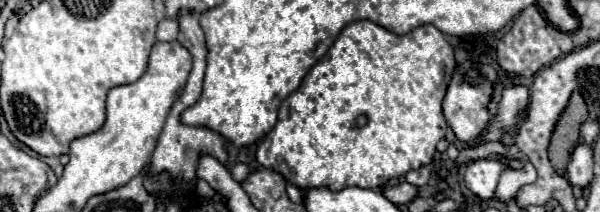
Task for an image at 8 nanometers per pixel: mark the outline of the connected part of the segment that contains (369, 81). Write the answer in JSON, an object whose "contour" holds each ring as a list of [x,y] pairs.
{"contour":[[[354,21],[350,25],[346,25],[342,29],[342,33],[338,35],[338,39],[334,41],[334,45],[330,47],[330,51],[308,71],[308,75],[304,77],[302,85],[282,101],[280,111],[278,111],[278,123],[276,127],[262,139],[262,143],[258,145],[256,157],[258,163],[264,165],[266,169],[272,169],[280,175],[284,175],[286,181],[294,183],[296,187],[302,189],[316,189],[316,187],[328,187],[330,191],[340,191],[344,187],[364,187],[364,189],[378,189],[380,185],[388,183],[392,177],[404,177],[408,171],[418,169],[422,165],[432,163],[434,153],[436,153],[436,143],[446,135],[448,123],[442,115],[442,99],[446,95],[446,87],[450,83],[452,73],[454,73],[456,61],[454,61],[454,51],[450,47],[446,36],[442,31],[438,31],[434,25],[422,25],[418,29],[414,29],[408,35],[394,35],[388,29],[372,23],[372,21]]]}

